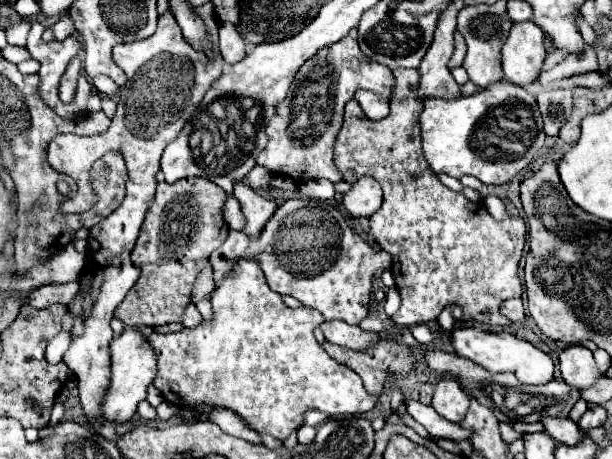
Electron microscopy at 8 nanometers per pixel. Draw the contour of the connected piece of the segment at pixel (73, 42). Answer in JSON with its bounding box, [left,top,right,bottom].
[26,21,80,118]

